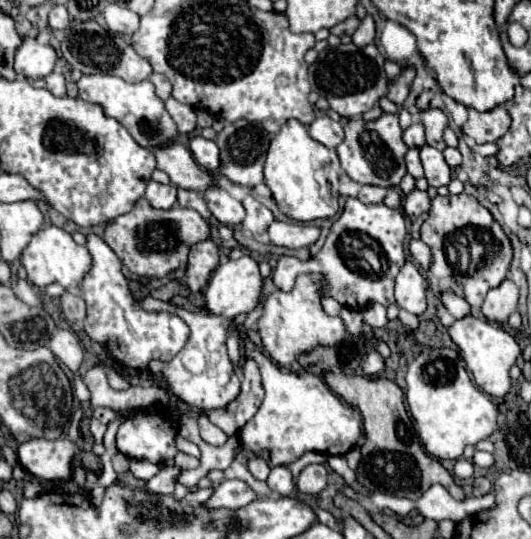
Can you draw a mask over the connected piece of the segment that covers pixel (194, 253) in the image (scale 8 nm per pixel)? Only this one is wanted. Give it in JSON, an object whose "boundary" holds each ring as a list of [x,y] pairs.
{"boundary":[[[211,239],[197,243],[189,253],[189,265],[187,265],[185,275],[181,277],[181,283],[187,285],[193,293],[201,291],[205,283],[209,281],[211,271],[217,267],[217,263],[219,263],[217,245]]]}

